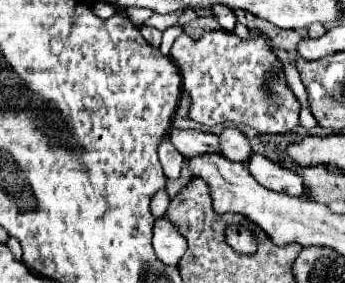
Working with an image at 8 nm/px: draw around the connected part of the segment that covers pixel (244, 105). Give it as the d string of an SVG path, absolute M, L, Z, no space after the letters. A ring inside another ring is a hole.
M209 30L201 38L191 38L187 34L181 34L173 42L171 58L181 68L183 90L191 96L191 108L189 108L191 120L205 124L205 126L243 124L263 134L285 134L285 132L293 132L299 126L301 104L297 96L293 94L293 90L287 86L283 62L271 50L265 34L251 30L251 36L245 40L239 38L235 32L227 32L227 30ZM273 70L277 72L275 76L271 76Z

